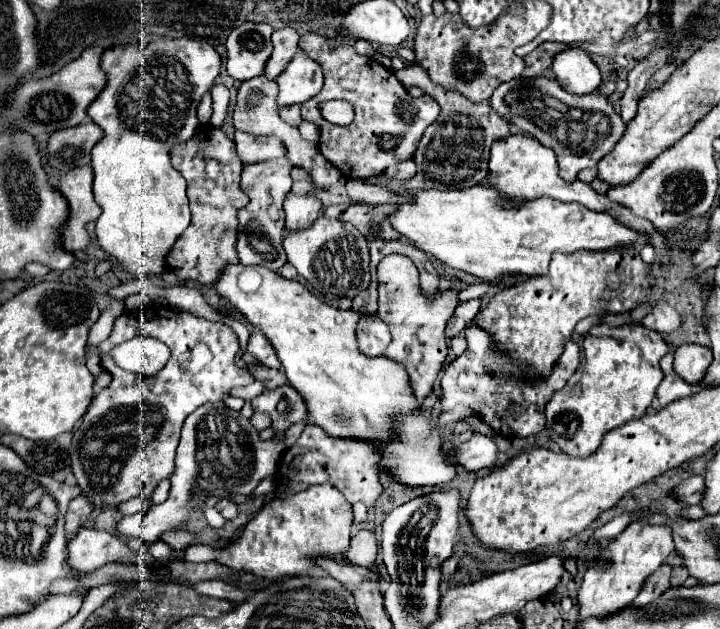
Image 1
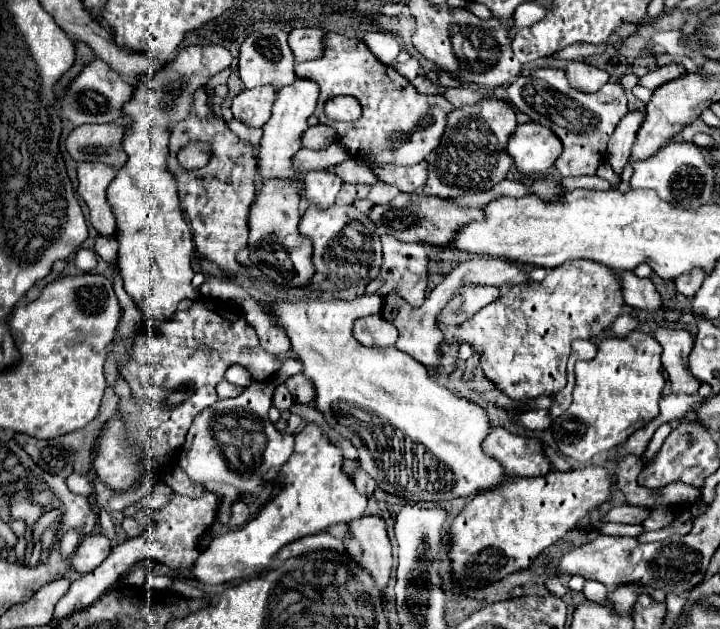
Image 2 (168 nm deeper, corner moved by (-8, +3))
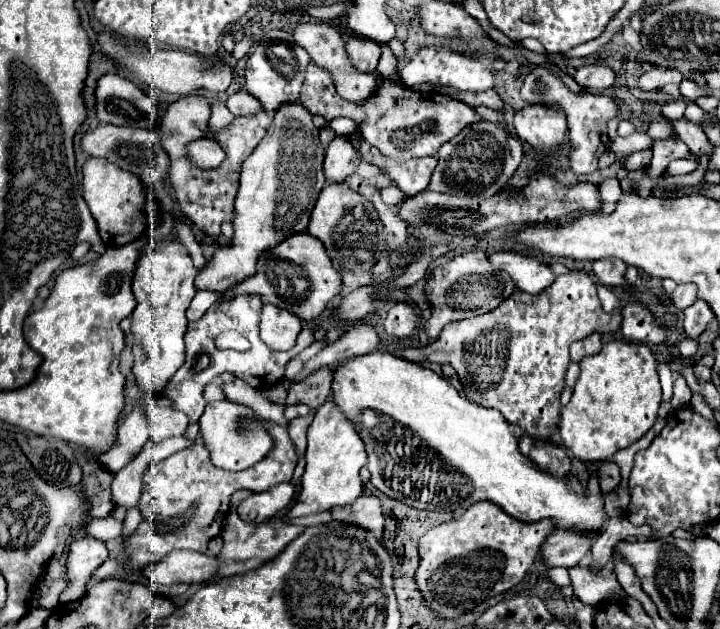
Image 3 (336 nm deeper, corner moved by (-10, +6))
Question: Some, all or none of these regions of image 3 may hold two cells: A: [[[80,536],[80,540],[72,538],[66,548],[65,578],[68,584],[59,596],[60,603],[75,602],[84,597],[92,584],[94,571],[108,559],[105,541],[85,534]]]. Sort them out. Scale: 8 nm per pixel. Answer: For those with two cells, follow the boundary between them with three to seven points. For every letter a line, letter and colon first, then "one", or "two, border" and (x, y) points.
A: one

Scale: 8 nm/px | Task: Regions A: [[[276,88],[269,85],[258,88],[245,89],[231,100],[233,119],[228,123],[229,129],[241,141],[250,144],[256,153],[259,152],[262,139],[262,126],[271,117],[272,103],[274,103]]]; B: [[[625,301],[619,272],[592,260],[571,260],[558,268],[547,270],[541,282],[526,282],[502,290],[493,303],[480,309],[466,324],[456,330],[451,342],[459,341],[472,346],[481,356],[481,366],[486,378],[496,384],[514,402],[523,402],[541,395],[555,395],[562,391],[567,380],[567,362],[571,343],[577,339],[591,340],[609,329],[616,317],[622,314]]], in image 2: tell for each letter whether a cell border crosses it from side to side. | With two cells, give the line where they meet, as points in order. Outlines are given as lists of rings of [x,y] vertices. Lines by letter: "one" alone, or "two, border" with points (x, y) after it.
A: two, border (233, 118), (252, 127), (260, 128)
B: one

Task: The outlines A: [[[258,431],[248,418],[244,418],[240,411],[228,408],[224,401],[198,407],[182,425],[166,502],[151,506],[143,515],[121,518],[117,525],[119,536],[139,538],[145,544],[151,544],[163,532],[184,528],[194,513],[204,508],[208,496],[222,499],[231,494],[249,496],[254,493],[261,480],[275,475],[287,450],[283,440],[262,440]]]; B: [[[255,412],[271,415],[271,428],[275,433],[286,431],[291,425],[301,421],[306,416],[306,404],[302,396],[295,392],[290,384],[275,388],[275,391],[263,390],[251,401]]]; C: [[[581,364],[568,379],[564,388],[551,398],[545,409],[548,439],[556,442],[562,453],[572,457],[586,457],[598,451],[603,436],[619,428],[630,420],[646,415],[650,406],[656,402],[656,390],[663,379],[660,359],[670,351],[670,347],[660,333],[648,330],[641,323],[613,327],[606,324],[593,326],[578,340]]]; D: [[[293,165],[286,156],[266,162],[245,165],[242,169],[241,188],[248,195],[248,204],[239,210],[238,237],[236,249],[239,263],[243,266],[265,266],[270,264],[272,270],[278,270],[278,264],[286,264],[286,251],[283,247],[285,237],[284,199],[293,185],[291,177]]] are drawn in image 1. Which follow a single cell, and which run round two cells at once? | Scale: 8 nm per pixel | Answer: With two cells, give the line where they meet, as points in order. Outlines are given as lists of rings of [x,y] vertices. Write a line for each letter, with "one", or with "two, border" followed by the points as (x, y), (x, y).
A: one
B: one
C: one
D: one

